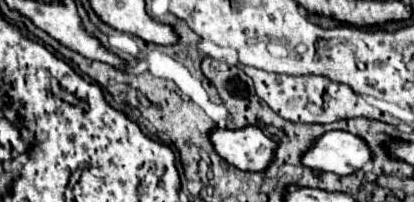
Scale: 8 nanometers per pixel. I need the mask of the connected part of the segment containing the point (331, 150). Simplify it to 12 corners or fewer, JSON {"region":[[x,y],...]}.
{"region":[[326,131],[302,165],[350,175],[370,161],[360,137]]}

